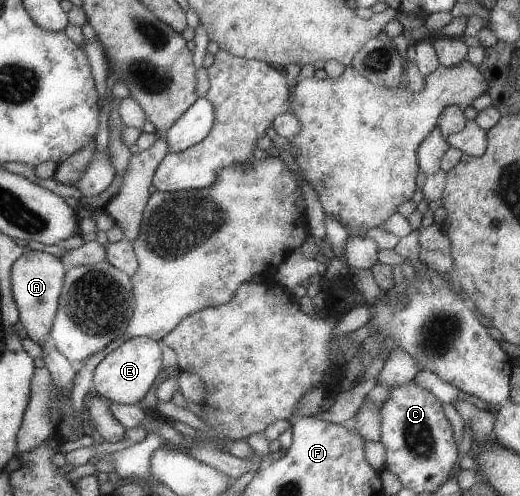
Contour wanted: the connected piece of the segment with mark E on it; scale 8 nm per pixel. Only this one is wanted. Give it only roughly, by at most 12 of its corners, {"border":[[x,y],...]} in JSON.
{"border":[[131,337],[96,366],[93,390],[135,405],[164,368],[161,341]]}

